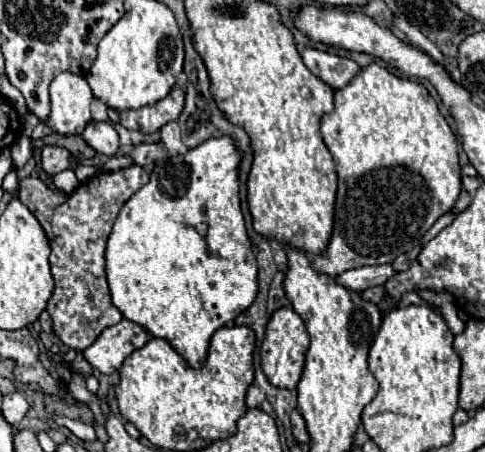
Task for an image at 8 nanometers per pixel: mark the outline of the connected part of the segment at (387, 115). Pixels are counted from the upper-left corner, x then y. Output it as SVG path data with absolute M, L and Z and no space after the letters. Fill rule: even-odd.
M377 62L359 70L345 88L335 90L335 108L323 114L321 134L337 164L339 188L331 240L321 254L313 256L313 268L317 272L339 276L361 266L391 264L399 254L419 244L427 230L455 204L461 192L459 146L437 102L423 84L403 80Z

